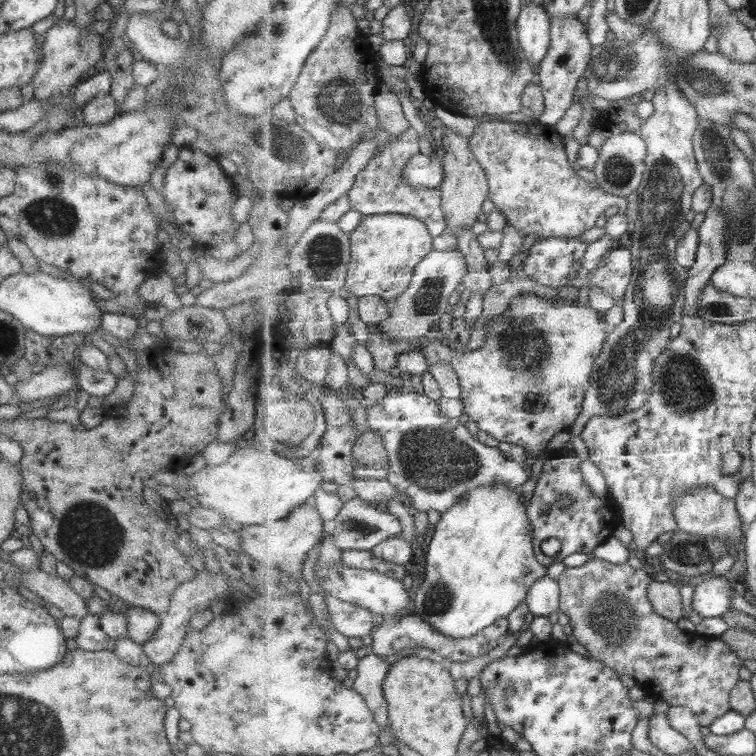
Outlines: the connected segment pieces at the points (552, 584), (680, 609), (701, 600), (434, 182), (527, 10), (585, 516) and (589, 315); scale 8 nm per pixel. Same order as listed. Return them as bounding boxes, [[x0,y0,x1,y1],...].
[[525,576,560,616],[648,581,685,622],[694,576,740,618],[403,153,445,189],[518,1,552,67],[528,453,624,566],[421,292,611,458]]

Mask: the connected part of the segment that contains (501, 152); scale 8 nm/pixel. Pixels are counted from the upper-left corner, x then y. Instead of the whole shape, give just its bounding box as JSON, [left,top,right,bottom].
[470,116,627,239]

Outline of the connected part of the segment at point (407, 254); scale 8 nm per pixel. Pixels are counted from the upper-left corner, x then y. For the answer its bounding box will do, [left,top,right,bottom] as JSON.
[345,214,433,303]

